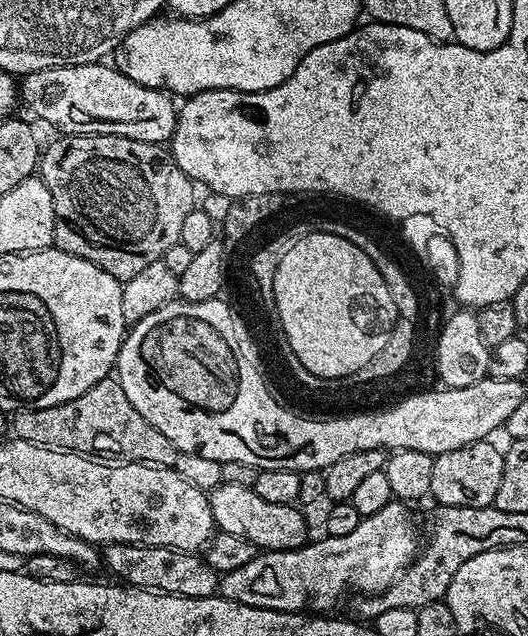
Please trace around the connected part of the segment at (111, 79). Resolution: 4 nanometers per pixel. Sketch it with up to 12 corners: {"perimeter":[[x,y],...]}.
{"perimeter":[[105,62],[31,71],[55,132],[169,144],[179,104]]}

